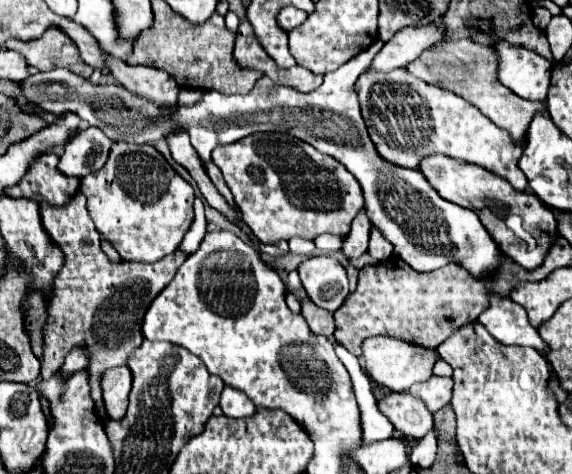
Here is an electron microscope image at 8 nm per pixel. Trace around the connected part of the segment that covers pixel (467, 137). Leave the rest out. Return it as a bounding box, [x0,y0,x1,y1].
[354,69,528,191]

